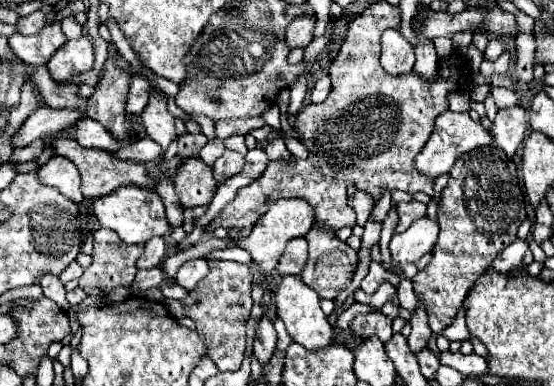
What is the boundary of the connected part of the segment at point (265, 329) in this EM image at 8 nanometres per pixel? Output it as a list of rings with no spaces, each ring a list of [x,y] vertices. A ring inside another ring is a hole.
[[[262,315],[258,321],[258,331],[256,331],[252,349],[262,365],[266,365],[266,361],[272,357],[272,353],[276,349],[276,331],[274,331],[272,321],[266,315]]]

